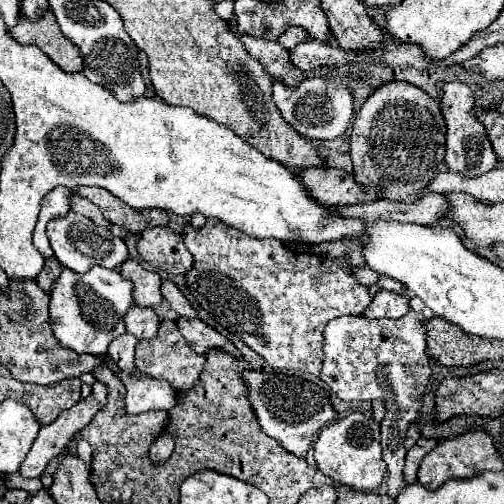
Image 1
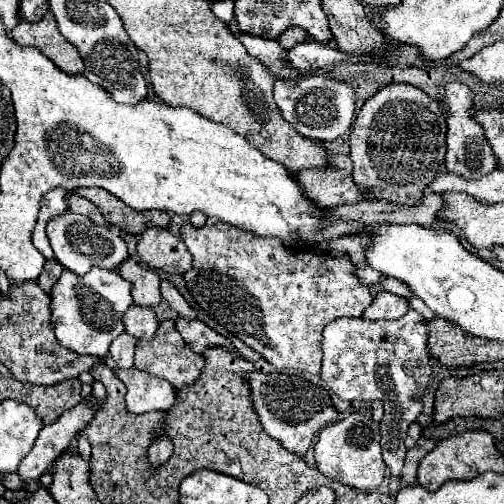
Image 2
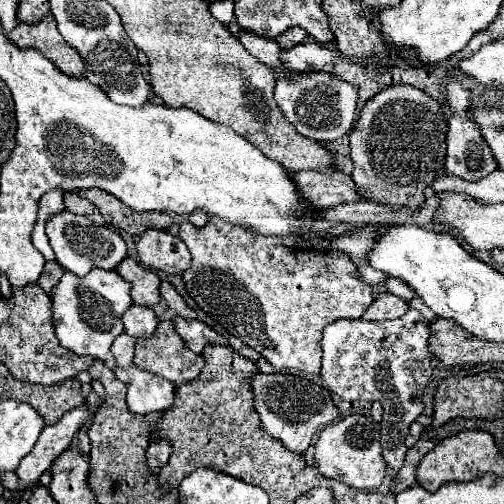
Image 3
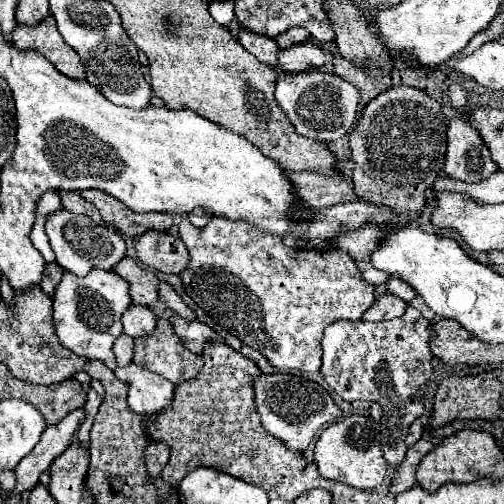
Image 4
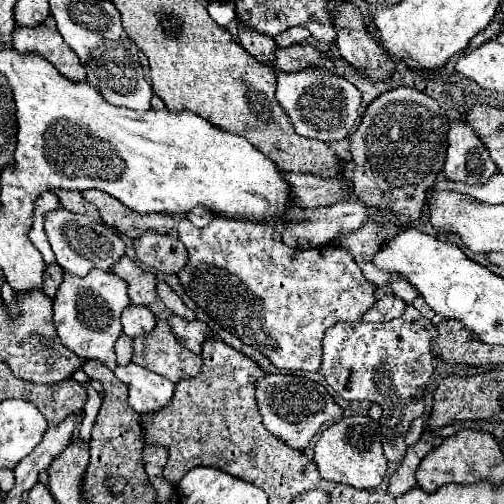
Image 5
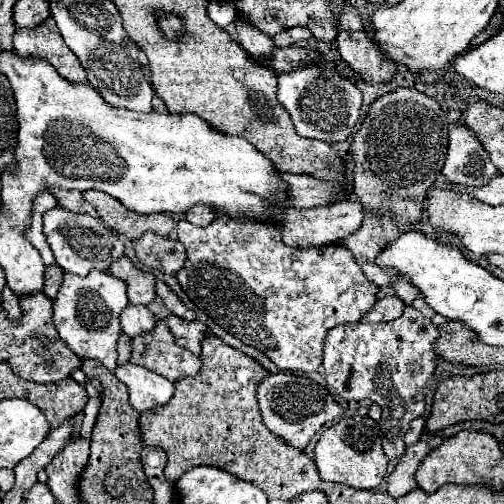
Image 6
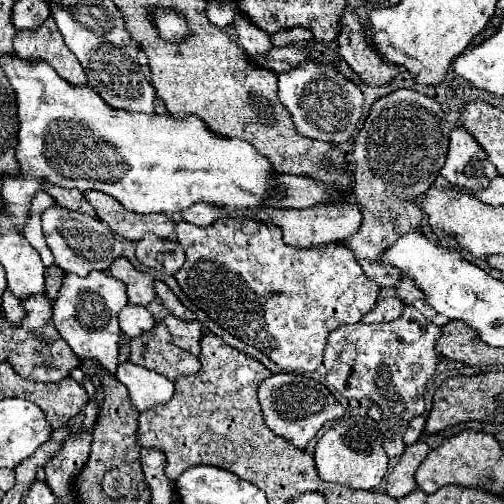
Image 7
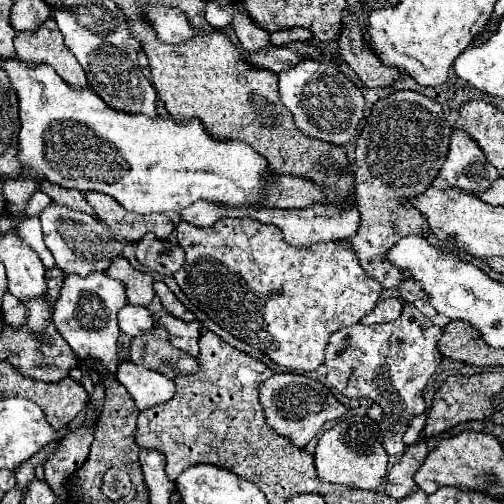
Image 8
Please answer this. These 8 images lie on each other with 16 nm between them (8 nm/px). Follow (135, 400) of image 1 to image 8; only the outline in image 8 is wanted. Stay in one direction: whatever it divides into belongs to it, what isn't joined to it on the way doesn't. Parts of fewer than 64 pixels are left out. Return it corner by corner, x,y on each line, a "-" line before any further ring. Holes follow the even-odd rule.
128,360
118,366
116,378
126,386
126,390
130,392
130,396
140,412
150,406
168,402
176,392
175,383
168,380
164,374
158,374
144,366
132,364

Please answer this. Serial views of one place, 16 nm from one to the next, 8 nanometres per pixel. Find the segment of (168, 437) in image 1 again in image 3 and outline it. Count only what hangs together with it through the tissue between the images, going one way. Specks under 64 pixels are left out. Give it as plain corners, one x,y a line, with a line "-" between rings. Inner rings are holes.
154,440
154,442
148,446
146,454
148,454
150,470
160,470
160,468
166,464
166,460
170,458
170,454
172,454
172,446
170,446
168,442

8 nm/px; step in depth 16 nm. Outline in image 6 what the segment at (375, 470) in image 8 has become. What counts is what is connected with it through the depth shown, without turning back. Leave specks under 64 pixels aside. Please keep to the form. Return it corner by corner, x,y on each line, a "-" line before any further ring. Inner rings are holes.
370,416
342,418
338,424
326,428
320,440
316,442
314,462
318,466
322,480
362,490
378,488
386,476
386,466
388,466
388,458
382,452
378,422
374,422

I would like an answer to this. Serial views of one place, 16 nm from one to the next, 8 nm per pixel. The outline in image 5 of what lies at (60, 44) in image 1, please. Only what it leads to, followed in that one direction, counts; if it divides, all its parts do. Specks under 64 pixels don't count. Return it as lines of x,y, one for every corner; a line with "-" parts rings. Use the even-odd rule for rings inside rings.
52,16
32,28
16,26
16,30
12,32
12,42
18,52
36,52
44,56
62,76
72,80
86,80
80,58
72,48
68,48
68,44
64,44

